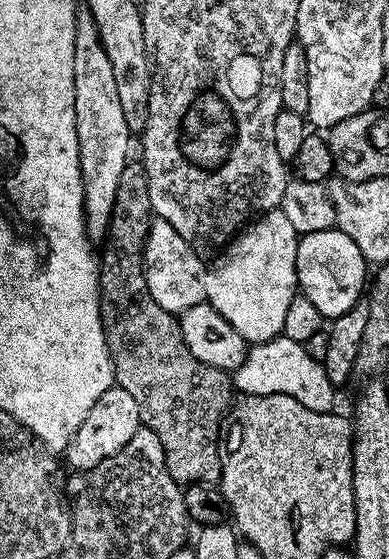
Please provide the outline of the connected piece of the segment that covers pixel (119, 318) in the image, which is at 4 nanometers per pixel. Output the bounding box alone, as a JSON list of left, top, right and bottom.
[99,164,235,487]

